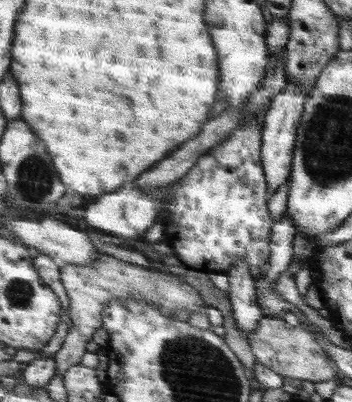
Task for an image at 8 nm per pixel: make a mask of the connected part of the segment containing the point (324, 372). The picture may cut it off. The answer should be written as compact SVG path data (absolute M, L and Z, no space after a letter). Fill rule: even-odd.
M264 316L258 321L254 333L247 335L256 361L275 373L289 378L312 382L333 379L333 358L324 350L318 339L309 330L287 325L280 318Z

